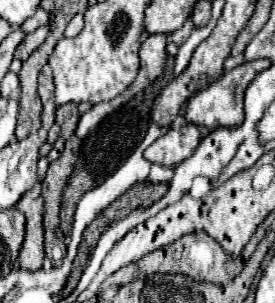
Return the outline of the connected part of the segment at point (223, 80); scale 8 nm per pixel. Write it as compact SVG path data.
M246 61L240 67L234 67L230 71L224 71L222 77L214 83L210 83L206 89L194 93L188 101L186 101L186 111L184 117L188 123L194 123L198 127L204 127L208 131L214 131L216 127L230 127L234 129L236 125L242 123L244 119L244 111L242 111L242 99L244 99L244 91L248 87L248 83L258 75L256 69L256 61Z

